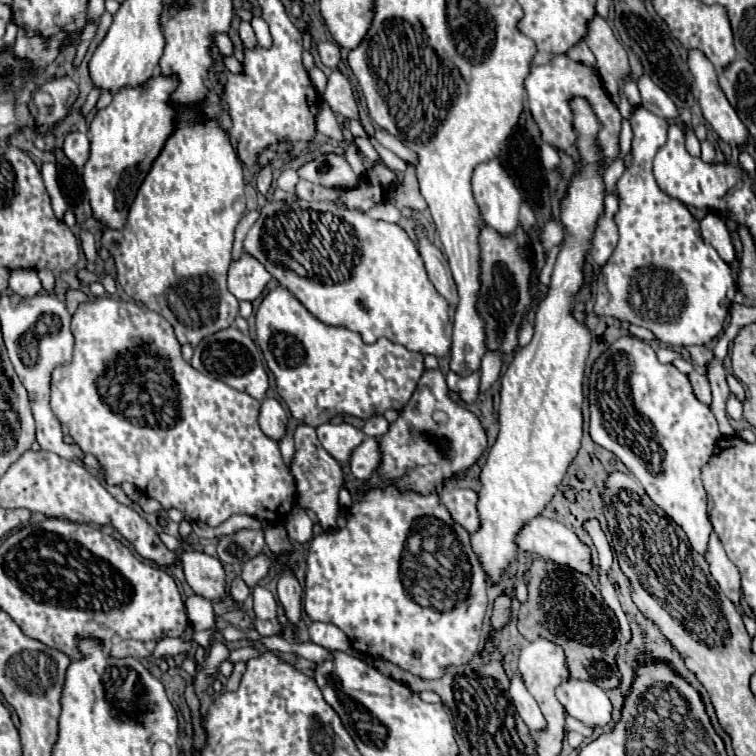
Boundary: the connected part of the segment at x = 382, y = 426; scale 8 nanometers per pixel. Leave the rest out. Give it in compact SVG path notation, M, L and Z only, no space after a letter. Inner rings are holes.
M374 414L364 422L364 434L366 436L380 438L382 434L386 434L386 430L388 430L388 422L386 422L386 418L382 414Z

